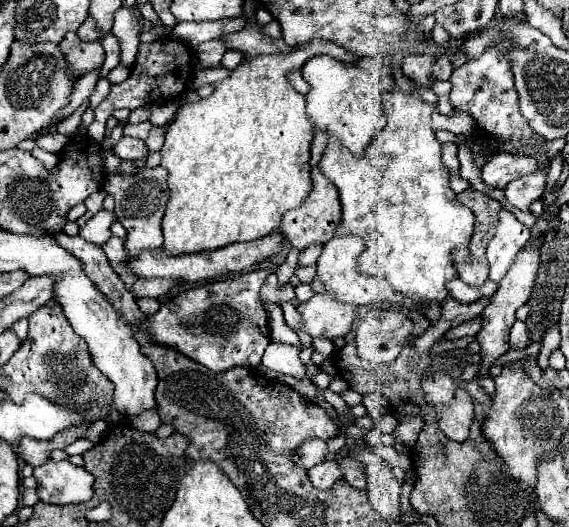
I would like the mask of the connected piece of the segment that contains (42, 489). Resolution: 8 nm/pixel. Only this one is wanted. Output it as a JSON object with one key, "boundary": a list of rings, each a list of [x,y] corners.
{"boundary":[[[47,461],[35,467],[33,477],[37,479],[37,495],[45,503],[65,505],[81,503],[93,497],[93,475],[83,467],[65,461]]]}

